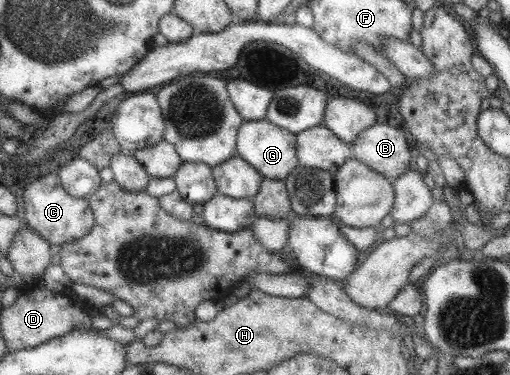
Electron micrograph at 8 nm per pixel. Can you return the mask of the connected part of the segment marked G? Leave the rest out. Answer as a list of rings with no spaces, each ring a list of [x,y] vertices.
[[[267,119],[242,121],[236,134],[236,154],[263,178],[283,180],[297,165],[296,134],[271,124]]]

